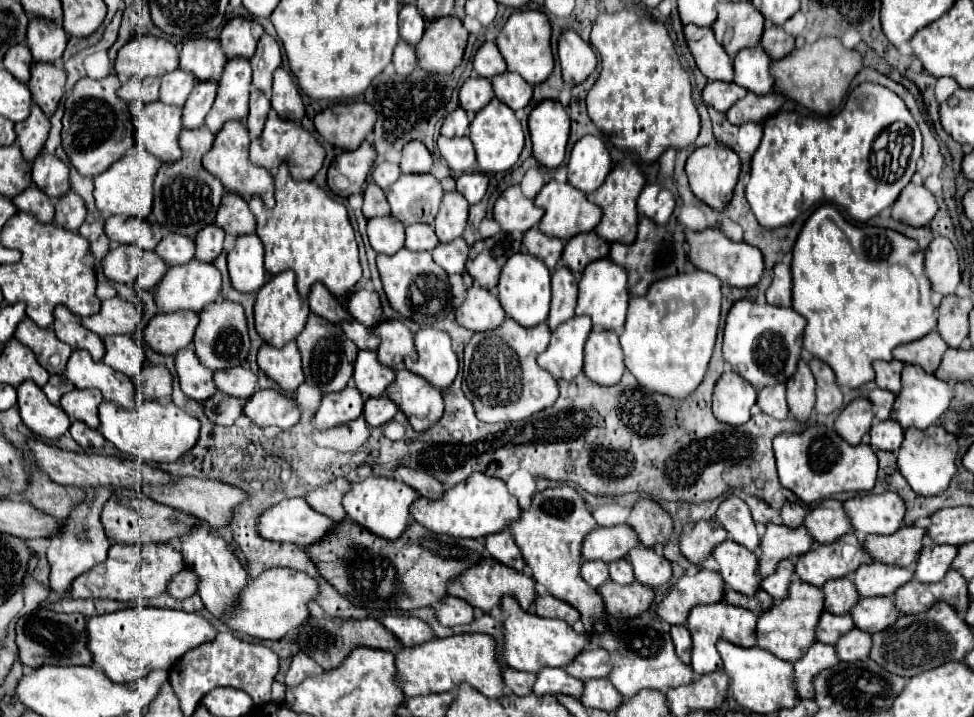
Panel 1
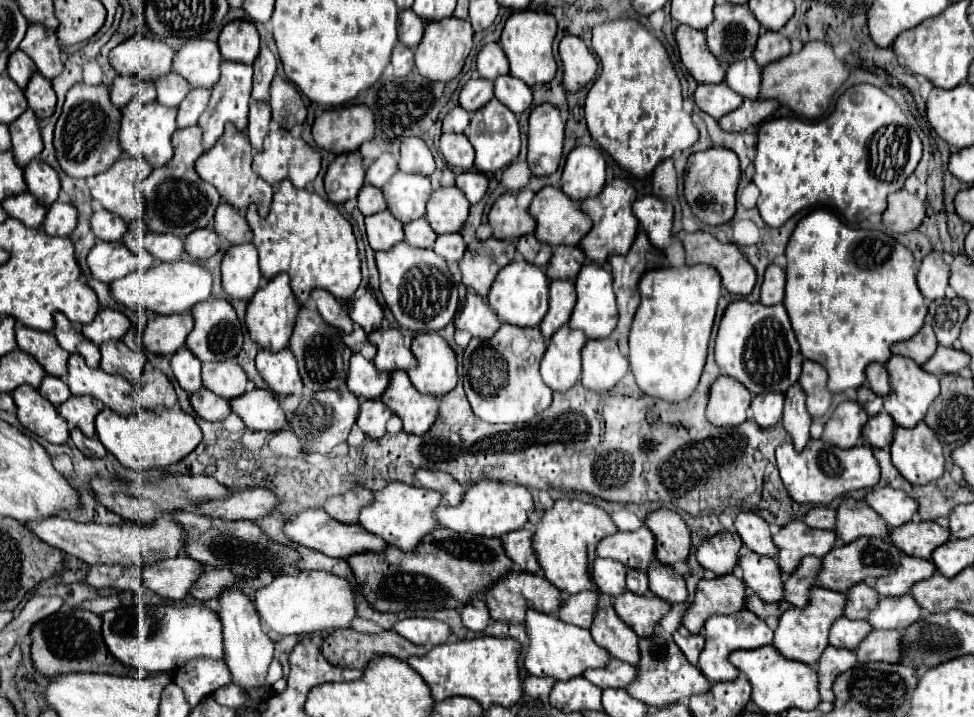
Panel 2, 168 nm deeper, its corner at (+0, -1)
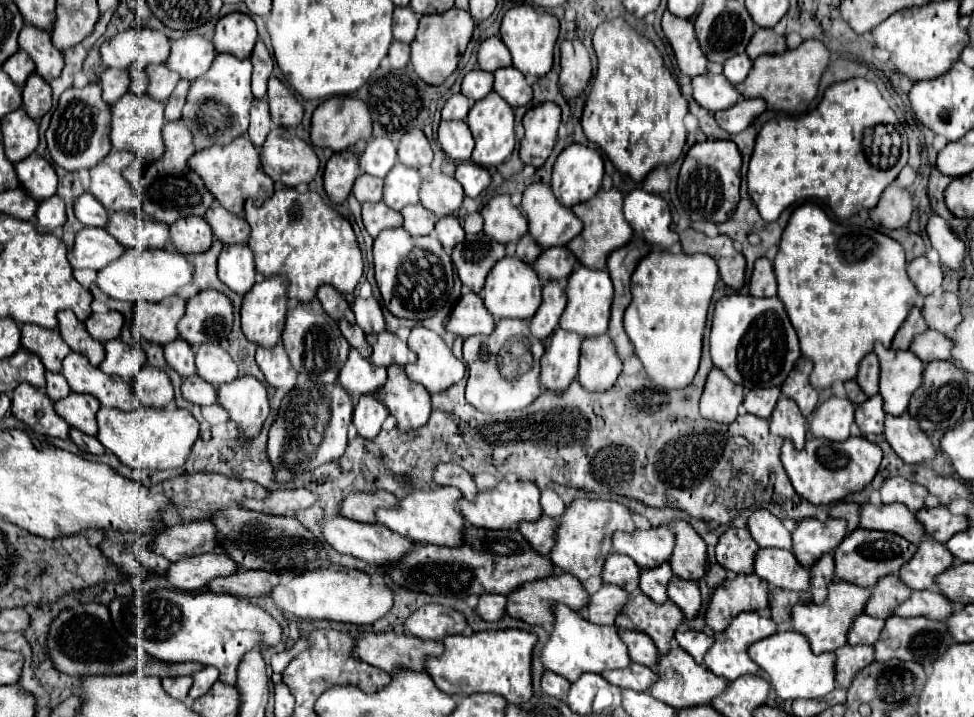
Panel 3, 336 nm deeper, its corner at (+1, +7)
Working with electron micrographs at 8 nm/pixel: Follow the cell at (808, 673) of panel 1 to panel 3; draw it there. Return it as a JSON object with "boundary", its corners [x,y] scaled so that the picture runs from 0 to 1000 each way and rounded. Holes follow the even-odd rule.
{"boundary":[[[866,900],[857,905],[859,925],[857,925],[857,947],[863,958],[872,961],[872,950],[888,930],[898,922],[896,902],[892,900]]]}

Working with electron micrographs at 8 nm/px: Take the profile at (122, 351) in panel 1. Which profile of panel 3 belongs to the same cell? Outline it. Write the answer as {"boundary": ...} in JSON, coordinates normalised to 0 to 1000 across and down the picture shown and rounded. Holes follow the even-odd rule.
{"boundary":[[[124,473],[112,476],[108,481],[108,492],[108,503],[102,509],[102,515],[110,523],[126,526],[126,531],[130,534],[137,531],[137,526],[149,506],[149,492],[143,484],[134,484]]]}

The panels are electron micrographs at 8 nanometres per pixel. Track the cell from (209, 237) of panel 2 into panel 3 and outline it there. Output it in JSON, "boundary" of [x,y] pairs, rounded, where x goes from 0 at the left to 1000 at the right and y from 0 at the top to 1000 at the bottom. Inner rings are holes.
{"boundary":[[[190,303],[176,317],[176,339],[184,353],[210,353],[219,339],[219,322],[208,303]]]}

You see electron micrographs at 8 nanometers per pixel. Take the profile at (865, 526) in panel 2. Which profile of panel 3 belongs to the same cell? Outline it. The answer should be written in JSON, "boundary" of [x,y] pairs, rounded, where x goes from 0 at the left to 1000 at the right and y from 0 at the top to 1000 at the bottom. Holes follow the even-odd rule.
{"boundary":[[[896,702],[884,704],[884,735],[921,743],[939,760],[944,760],[952,749],[939,715],[935,715],[925,702],[902,704],[902,707]]]}

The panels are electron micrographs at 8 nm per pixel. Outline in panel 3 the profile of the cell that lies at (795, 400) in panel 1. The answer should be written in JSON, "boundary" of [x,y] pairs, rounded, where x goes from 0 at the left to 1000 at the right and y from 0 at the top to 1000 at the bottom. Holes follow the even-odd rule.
{"boundary":[[[802,554],[796,565],[796,573],[792,579],[790,601],[794,607],[800,607],[804,612],[812,612],[816,626],[822,626],[826,621],[826,604],[829,604],[829,584],[822,579],[818,562],[814,556]]]}

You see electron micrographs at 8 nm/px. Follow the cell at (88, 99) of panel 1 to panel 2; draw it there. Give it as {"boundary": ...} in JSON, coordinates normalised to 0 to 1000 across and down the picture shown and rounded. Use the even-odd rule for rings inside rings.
{"boundary":[[[80,116],[72,124],[55,183],[60,227],[72,247],[88,250],[101,244],[125,216],[125,205],[121,202],[121,180],[125,169],[123,160],[125,155],[115,146],[113,124],[109,119]]]}

